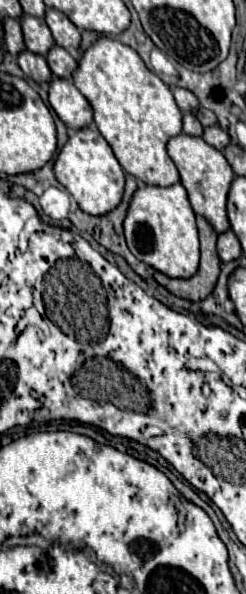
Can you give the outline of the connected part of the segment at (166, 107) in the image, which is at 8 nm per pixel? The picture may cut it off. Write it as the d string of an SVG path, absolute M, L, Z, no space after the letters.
M100 37L82 55L72 81L90 101L94 123L126 173L146 185L170 187L180 183L178 169L168 157L166 143L170 137L182 133L182 111L170 87L144 65L134 49L116 39Z

